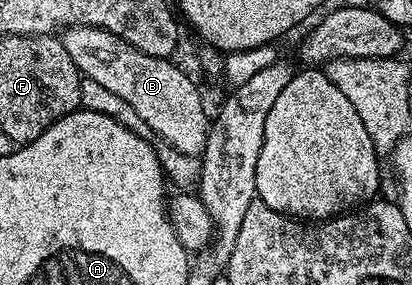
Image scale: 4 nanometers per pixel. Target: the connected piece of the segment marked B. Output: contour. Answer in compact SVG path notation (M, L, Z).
M67 26L61 31L60 41L68 56L72 56L79 74L88 80L96 80L96 84L108 88L108 92L116 92L116 96L140 116L151 135L159 134L171 150L201 155L208 131L206 106L197 84L174 60L148 56L120 36L91 26Z

